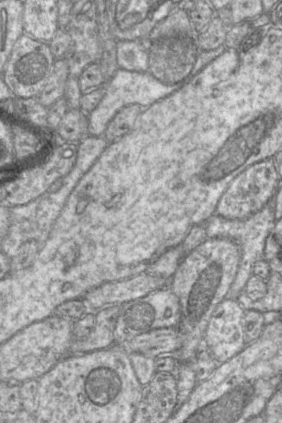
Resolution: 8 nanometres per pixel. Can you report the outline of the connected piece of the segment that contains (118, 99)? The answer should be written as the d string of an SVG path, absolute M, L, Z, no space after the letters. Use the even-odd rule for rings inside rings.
M221 45L220 47L213 50L199 51L189 75L183 81L173 84L165 84L161 82L149 71L128 71L122 68L118 68L113 76L105 82L105 93L102 100L98 106L88 114L89 134L93 136L103 136L108 123L113 119L118 111L127 105L138 104L143 108L149 107L153 103L179 90L184 84L189 82L197 73L199 73L208 63L224 53L226 50L227 47Z

